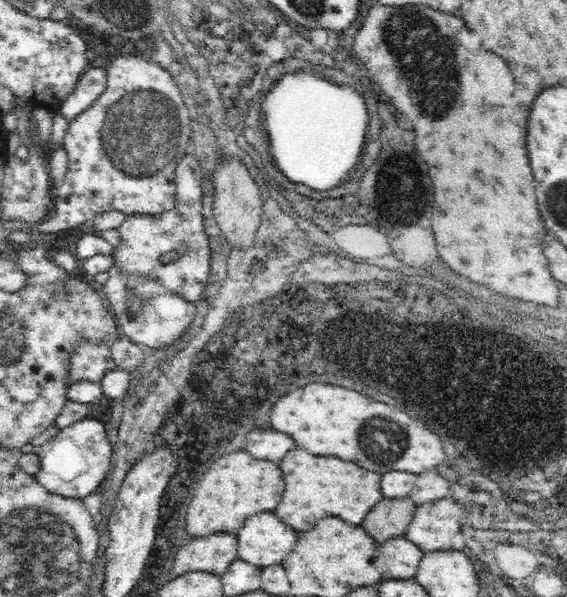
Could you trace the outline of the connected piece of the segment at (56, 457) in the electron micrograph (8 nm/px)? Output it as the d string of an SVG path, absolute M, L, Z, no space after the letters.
M88 418L62 428L58 435L43 443L37 450L41 459L38 481L48 491L82 499L100 487L100 483L108 475L113 455L113 445L108 439L104 422Z

